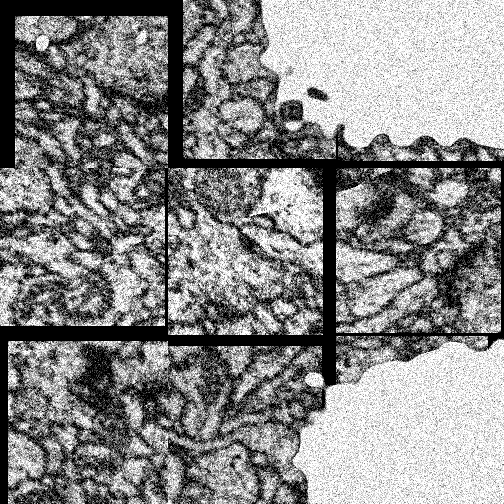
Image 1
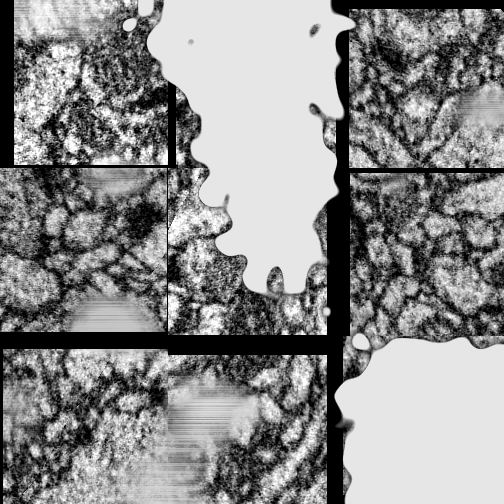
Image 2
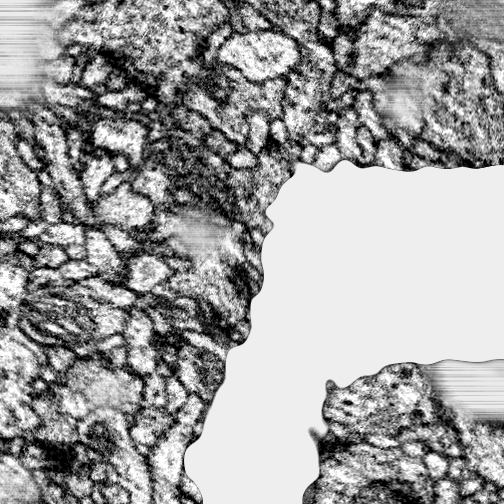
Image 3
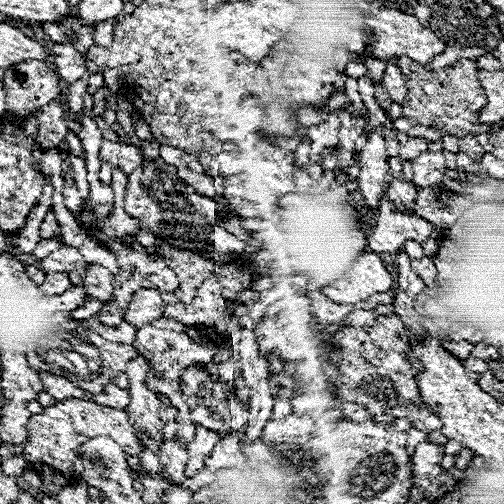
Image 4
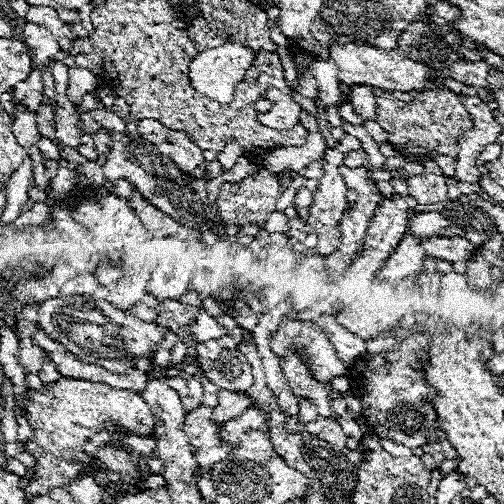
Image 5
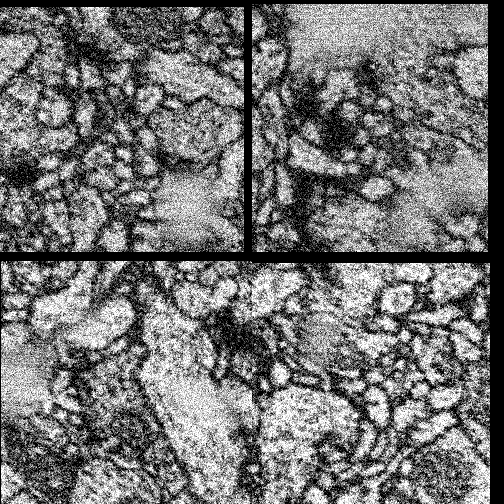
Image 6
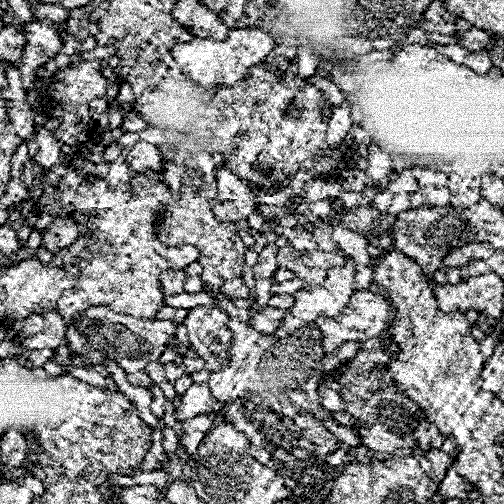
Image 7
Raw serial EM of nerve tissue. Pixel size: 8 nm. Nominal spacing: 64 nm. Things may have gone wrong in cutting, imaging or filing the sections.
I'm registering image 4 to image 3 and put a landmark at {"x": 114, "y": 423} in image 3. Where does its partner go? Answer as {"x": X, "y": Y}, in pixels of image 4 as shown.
{"x": 114, "y": 452}

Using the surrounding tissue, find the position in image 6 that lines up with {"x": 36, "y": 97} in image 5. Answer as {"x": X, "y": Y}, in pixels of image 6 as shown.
{"x": 291, "y": 99}

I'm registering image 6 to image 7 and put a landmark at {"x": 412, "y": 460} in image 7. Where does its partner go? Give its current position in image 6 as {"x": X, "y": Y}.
{"x": 147, "y": 474}

